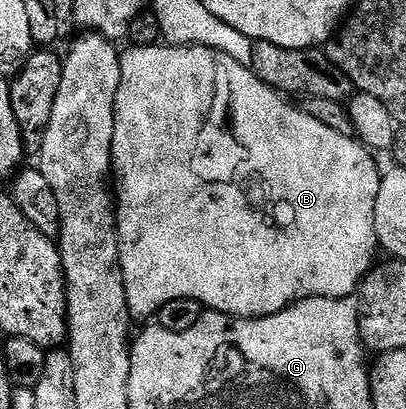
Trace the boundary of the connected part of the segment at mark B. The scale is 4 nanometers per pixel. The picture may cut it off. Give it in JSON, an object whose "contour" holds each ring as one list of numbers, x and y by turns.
{"contour":[[155,45,153,47,131,46,130,51,121,52,122,64,120,65,120,89,116,93,116,109,114,110,114,132,112,133,112,179,116,184,116,214,118,216,118,260,122,266,124,277,124,289,126,300,130,306,131,316,135,320,146,319,157,316,158,310,168,301,176,301,176,297,188,297,200,301,203,308,211,311,219,311,225,315,235,315,238,319,259,319,280,313,288,309,293,303,299,303,312,297,332,297,333,299,344,299,353,296,361,288,362,280,375,266,374,254,379,254,380,248,376,237,376,193,380,193,380,181,383,172,378,171,374,164,375,156,367,148,358,142,357,138,336,133,336,129,328,129,328,125,320,125,316,117,308,117,301,106,287,101,279,92,267,87,260,82,250,68,240,65,240,61,232,61,224,53,220,53,211,47,175,47,173,45]]}

